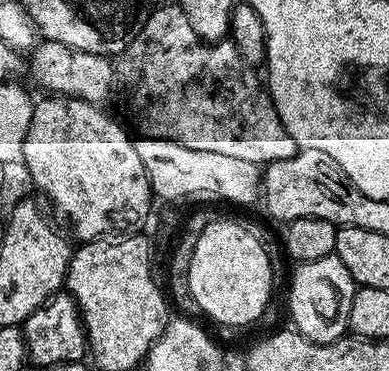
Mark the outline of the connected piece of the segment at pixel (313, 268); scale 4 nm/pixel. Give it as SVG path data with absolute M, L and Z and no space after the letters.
M332 253L323 256L323 260L302 262L294 270L297 271L294 272L293 279L289 282L289 314L293 317L292 325L303 336L307 336L307 340L319 344L331 344L346 337L351 316L351 300L357 294L359 287L353 281L351 272L347 272L343 260L339 260L336 253Z

